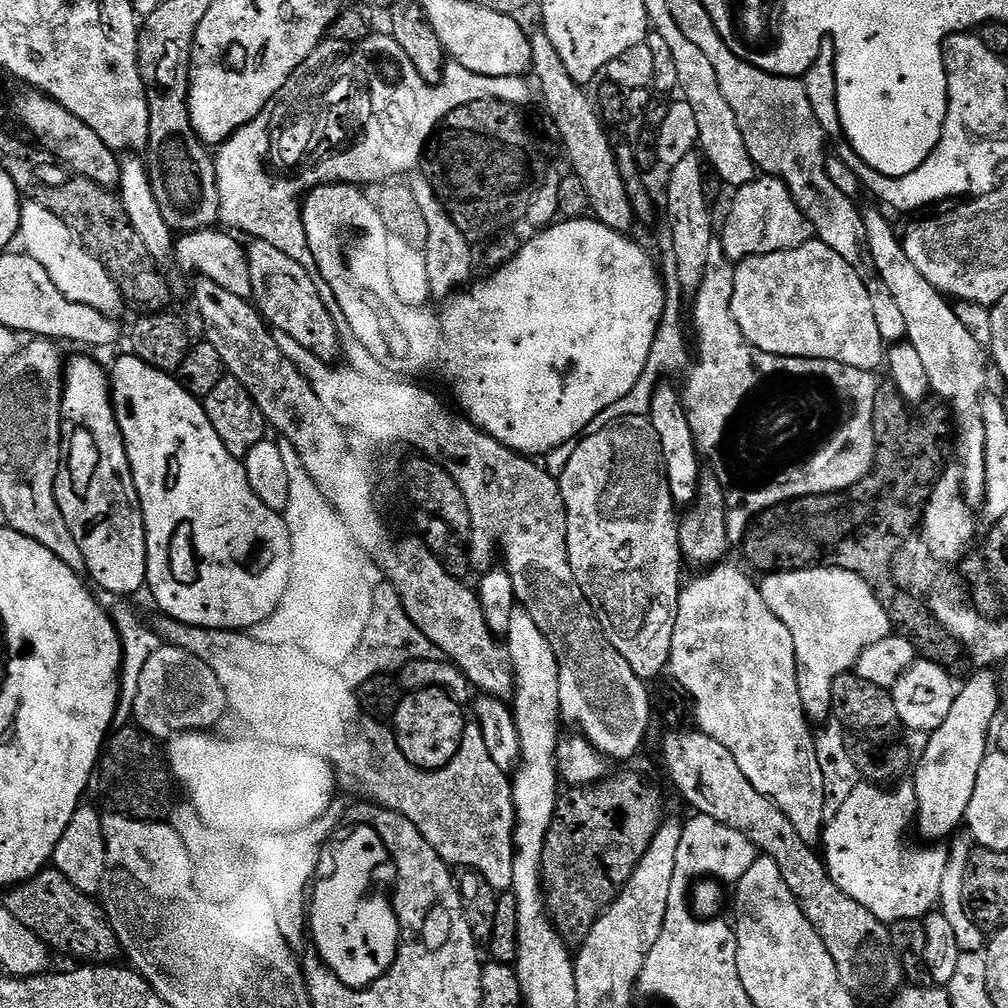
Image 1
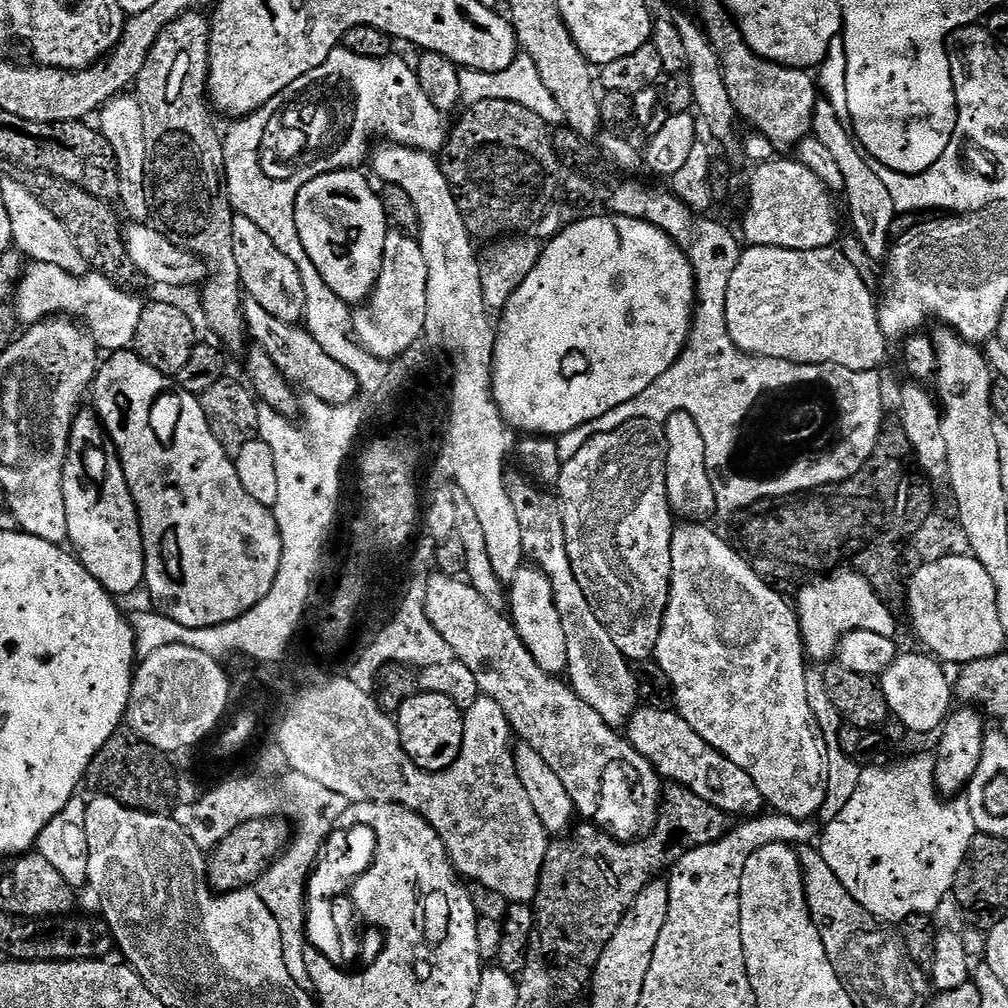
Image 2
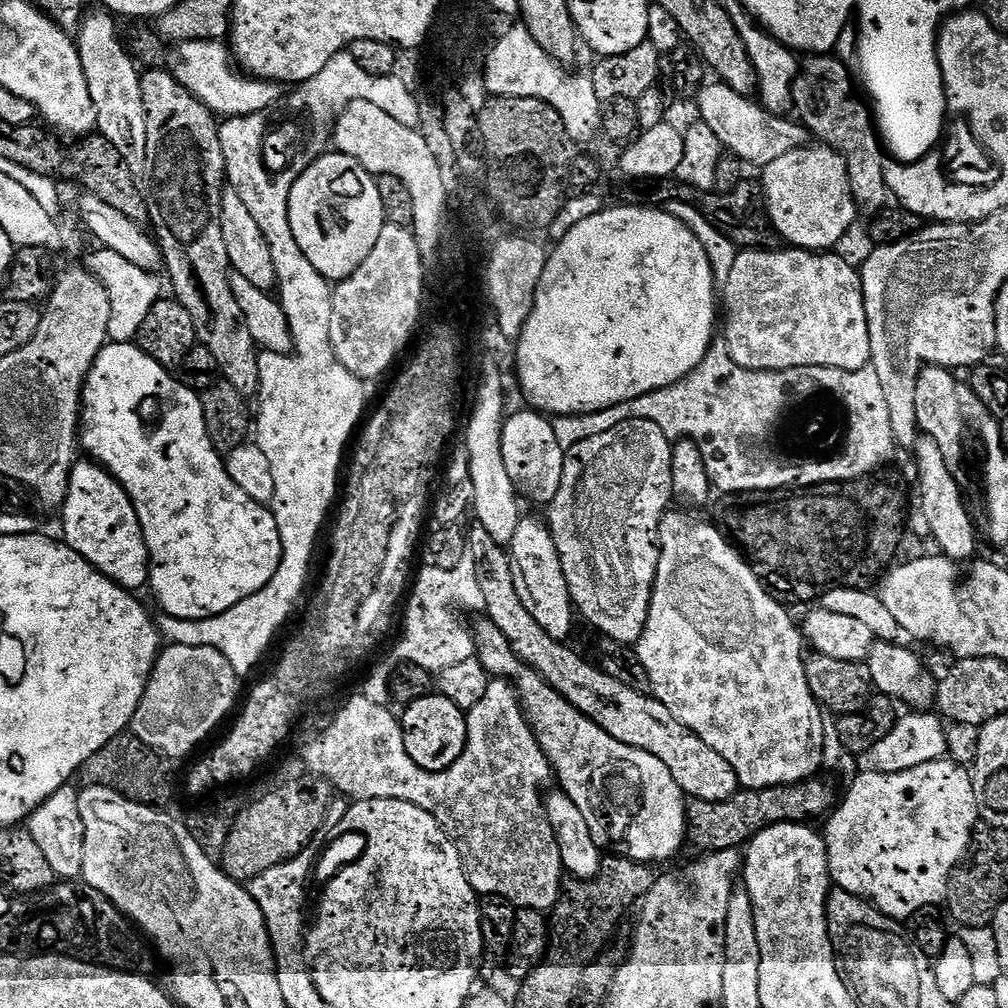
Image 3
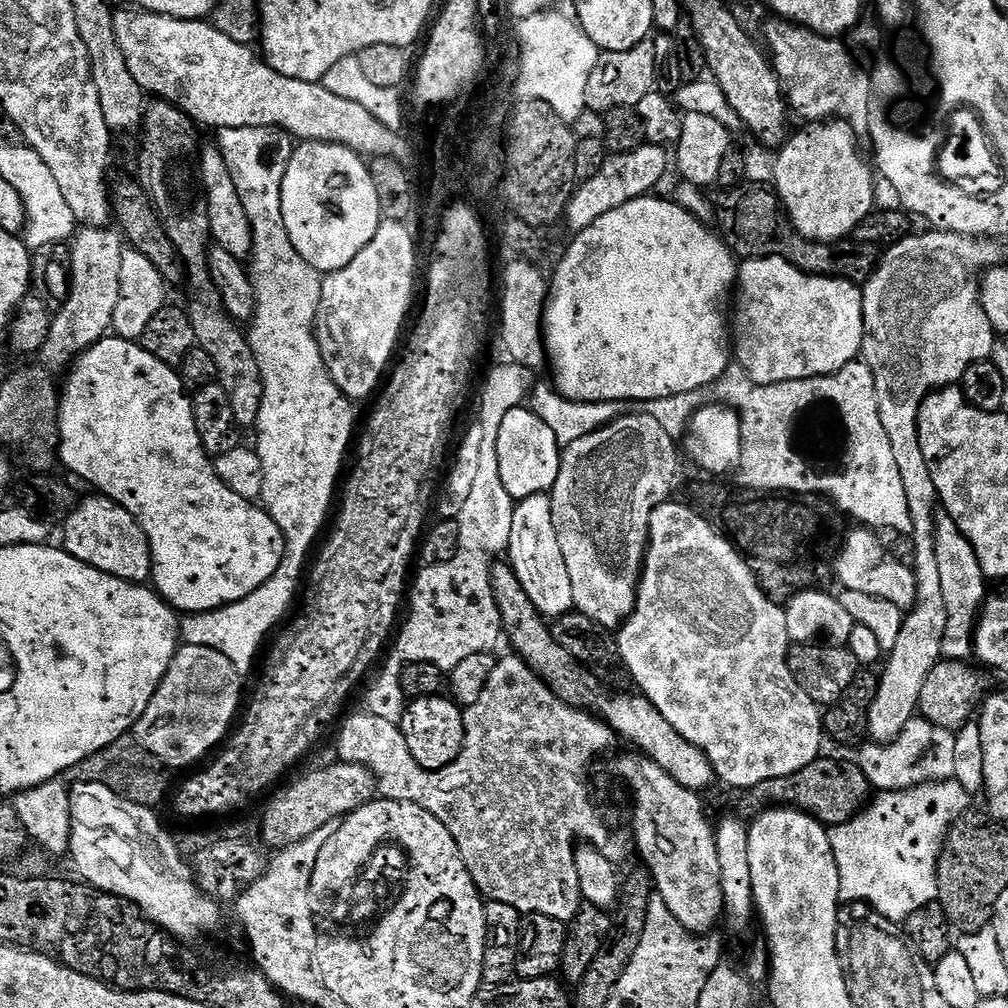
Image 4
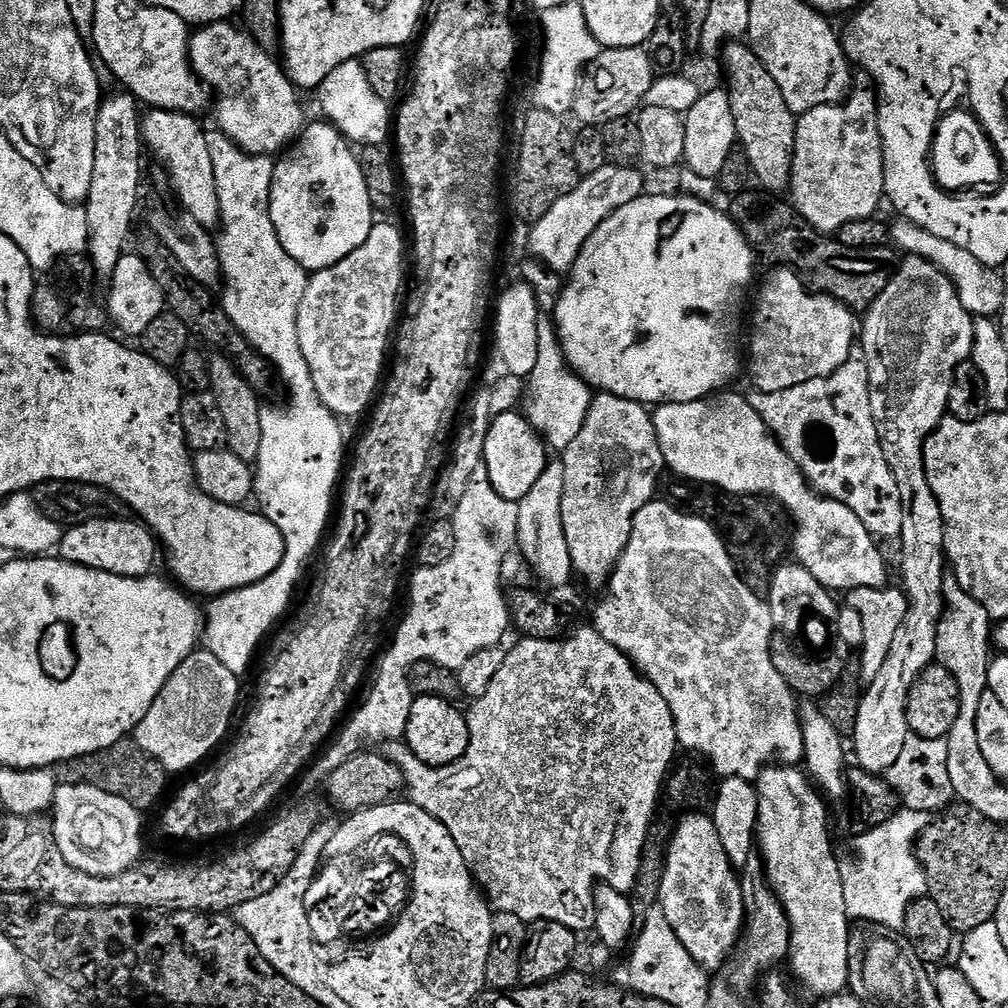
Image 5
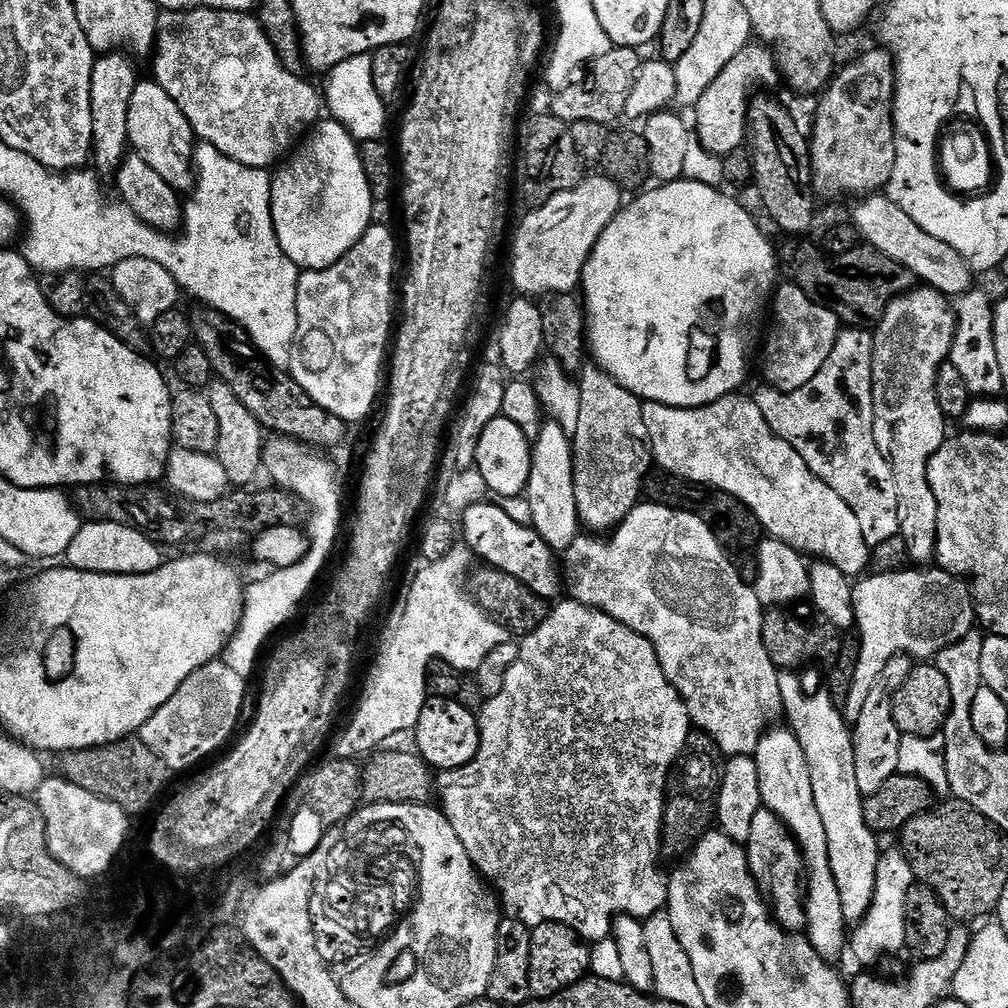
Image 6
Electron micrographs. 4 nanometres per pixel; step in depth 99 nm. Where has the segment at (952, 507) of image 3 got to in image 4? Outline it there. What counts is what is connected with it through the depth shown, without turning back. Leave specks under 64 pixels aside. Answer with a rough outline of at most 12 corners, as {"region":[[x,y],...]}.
{"region":[[946,514],[935,537],[946,634],[940,655],[968,662],[986,577]]}

